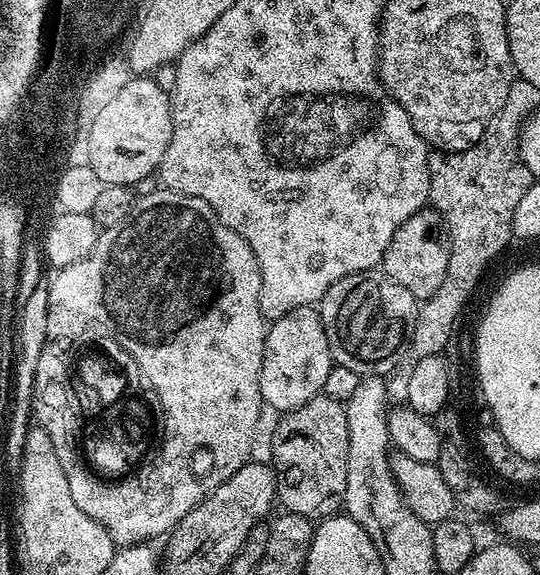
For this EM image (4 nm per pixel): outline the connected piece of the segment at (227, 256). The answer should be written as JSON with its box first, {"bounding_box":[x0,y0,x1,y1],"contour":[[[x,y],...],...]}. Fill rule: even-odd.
{"bounding_box":[32,190,267,547],"contour":[[[160,190],[150,195],[140,196],[136,200],[135,210],[128,215],[118,227],[104,228],[97,236],[97,244],[95,249],[83,261],[79,261],[70,267],[62,267],[56,272],[57,275],[53,281],[48,284],[49,292],[49,308],[47,309],[47,335],[46,343],[43,345],[42,355],[39,357],[38,372],[35,373],[33,410],[32,418],[36,420],[40,426],[47,428],[47,437],[51,437],[51,445],[55,445],[55,457],[59,457],[59,465],[63,465],[63,473],[67,477],[67,489],[71,489],[71,498],[75,501],[75,505],[79,505],[79,509],[83,509],[83,513],[87,513],[87,517],[91,517],[95,521],[99,521],[99,525],[103,525],[103,529],[107,529],[107,533],[111,537],[111,541],[118,547],[132,547],[140,544],[142,541],[153,541],[149,539],[157,539],[168,536],[169,532],[177,526],[179,521],[183,521],[183,517],[187,517],[187,513],[191,513],[191,509],[195,509],[202,501],[205,500],[214,489],[223,481],[227,481],[227,477],[231,477],[244,463],[250,462],[253,451],[253,434],[257,431],[257,422],[261,419],[261,411],[263,412],[263,404],[261,402],[261,390],[259,389],[259,377],[261,376],[261,366],[263,365],[263,353],[265,352],[265,332],[267,330],[267,320],[265,314],[261,312],[259,305],[259,297],[261,296],[261,270],[259,269],[259,261],[255,257],[255,253],[251,253],[251,245],[247,245],[247,241],[243,241],[239,237],[239,233],[235,233],[231,229],[227,229],[227,225],[223,225],[223,221],[219,221],[215,217],[215,213],[211,209],[211,205],[207,205],[207,201],[199,201],[199,197],[187,197],[187,193],[175,193],[174,191]],[[108,407],[114,407],[117,411],[125,411],[125,415],[135,422],[141,423],[137,427],[137,447],[133,447],[129,451],[129,455],[133,459],[137,459],[141,455],[141,451],[153,451],[153,456],[142,465],[138,471],[130,473],[126,479],[121,479],[118,483],[108,483],[105,479],[100,479],[89,466],[97,467],[102,463],[103,466],[109,467],[113,463],[113,455],[117,455],[121,451],[121,447],[117,443],[109,440],[109,411]],[[169,415],[169,427],[153,427],[157,423],[157,419],[165,419]]]}

